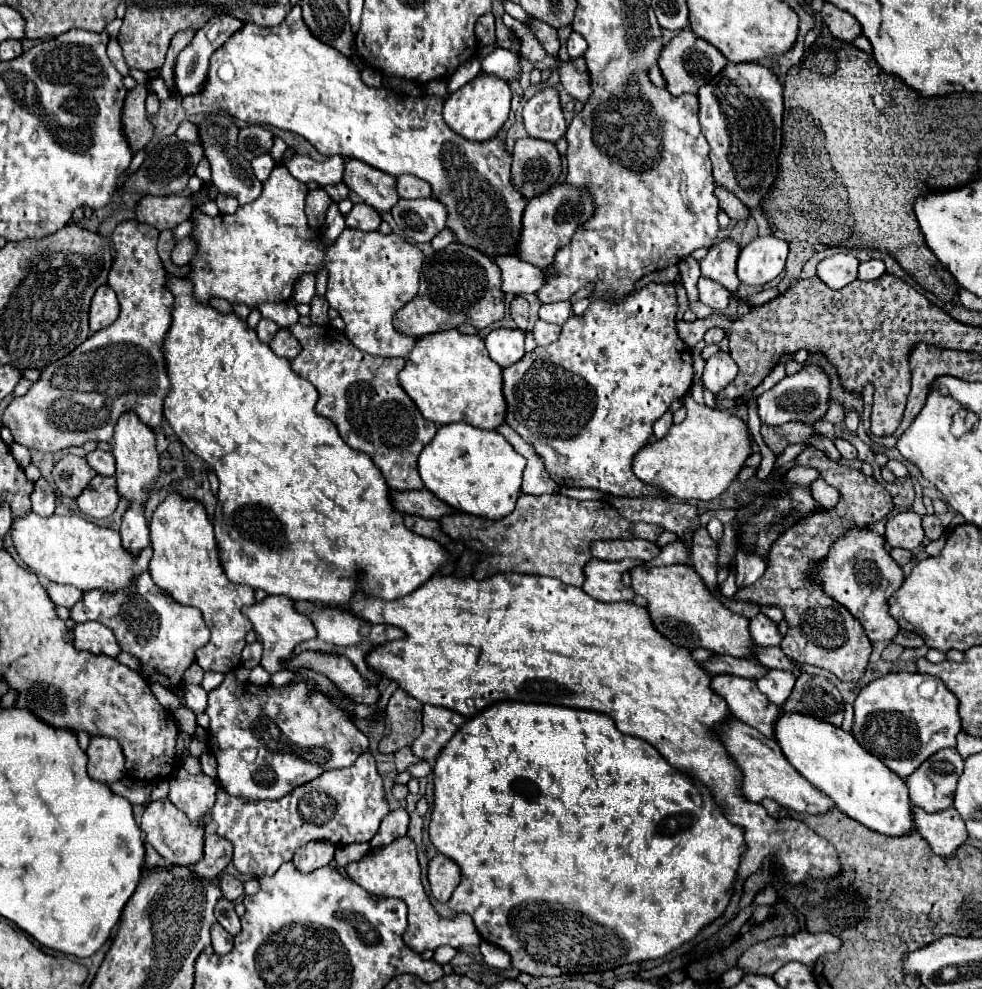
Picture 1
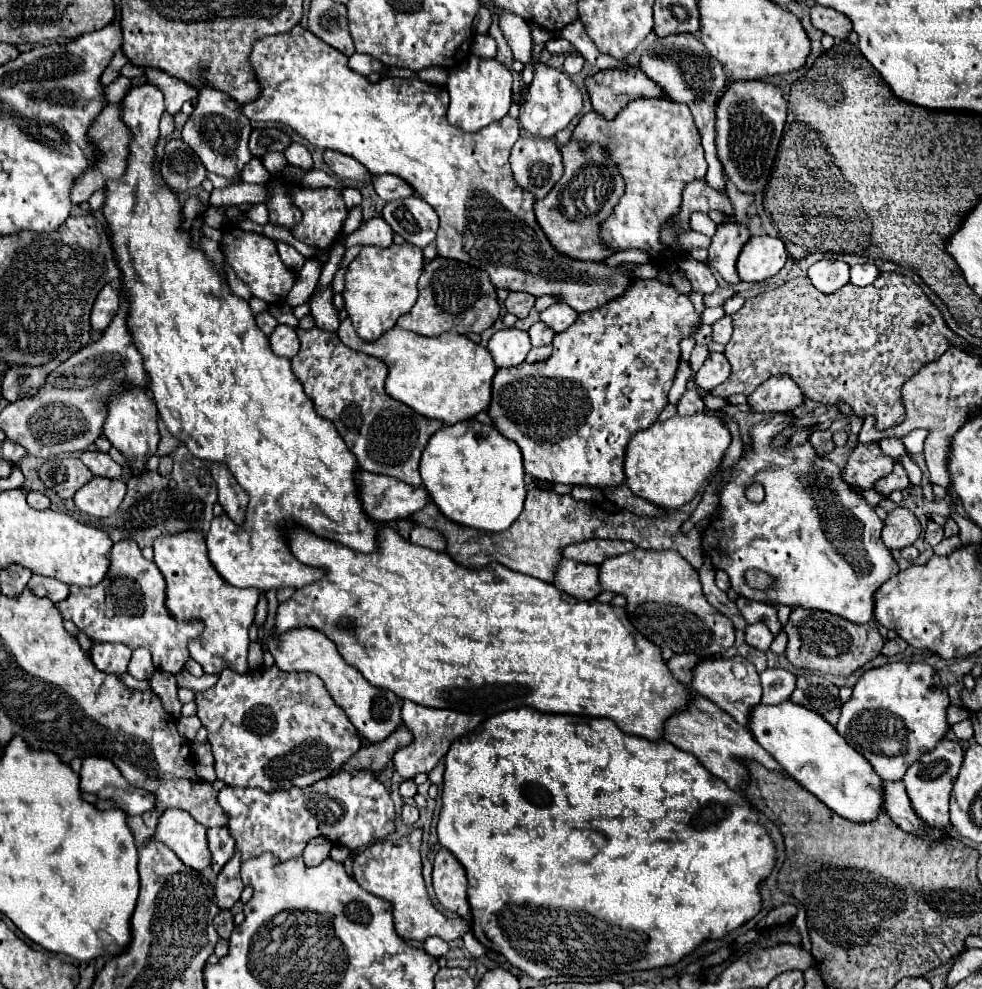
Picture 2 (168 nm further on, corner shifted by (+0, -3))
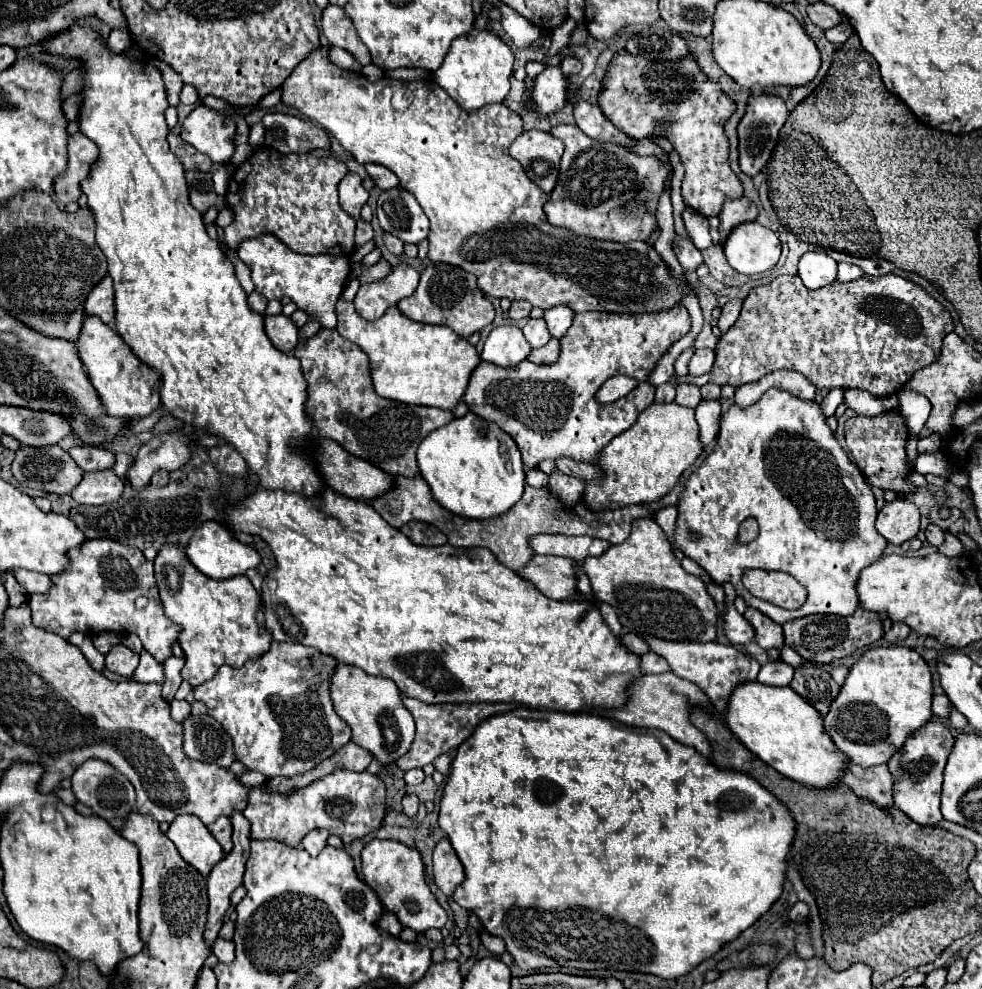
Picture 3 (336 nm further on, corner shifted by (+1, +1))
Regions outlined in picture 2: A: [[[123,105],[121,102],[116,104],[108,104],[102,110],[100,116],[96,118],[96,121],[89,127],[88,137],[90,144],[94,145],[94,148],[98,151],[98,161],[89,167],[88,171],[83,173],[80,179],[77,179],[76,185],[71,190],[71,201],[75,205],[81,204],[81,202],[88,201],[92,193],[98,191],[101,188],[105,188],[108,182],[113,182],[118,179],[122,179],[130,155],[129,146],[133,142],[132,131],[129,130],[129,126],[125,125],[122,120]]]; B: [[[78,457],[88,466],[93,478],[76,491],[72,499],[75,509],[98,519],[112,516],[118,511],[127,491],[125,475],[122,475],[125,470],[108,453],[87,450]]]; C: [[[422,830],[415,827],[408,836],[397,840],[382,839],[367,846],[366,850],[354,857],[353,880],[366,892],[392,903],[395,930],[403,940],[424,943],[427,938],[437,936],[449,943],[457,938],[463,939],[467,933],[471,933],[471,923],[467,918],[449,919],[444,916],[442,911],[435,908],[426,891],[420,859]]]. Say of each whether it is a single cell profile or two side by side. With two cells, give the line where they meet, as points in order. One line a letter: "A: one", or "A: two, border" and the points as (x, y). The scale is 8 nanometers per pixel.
A: one
B: two, border (93, 476), (108, 477), (123, 478)
C: one

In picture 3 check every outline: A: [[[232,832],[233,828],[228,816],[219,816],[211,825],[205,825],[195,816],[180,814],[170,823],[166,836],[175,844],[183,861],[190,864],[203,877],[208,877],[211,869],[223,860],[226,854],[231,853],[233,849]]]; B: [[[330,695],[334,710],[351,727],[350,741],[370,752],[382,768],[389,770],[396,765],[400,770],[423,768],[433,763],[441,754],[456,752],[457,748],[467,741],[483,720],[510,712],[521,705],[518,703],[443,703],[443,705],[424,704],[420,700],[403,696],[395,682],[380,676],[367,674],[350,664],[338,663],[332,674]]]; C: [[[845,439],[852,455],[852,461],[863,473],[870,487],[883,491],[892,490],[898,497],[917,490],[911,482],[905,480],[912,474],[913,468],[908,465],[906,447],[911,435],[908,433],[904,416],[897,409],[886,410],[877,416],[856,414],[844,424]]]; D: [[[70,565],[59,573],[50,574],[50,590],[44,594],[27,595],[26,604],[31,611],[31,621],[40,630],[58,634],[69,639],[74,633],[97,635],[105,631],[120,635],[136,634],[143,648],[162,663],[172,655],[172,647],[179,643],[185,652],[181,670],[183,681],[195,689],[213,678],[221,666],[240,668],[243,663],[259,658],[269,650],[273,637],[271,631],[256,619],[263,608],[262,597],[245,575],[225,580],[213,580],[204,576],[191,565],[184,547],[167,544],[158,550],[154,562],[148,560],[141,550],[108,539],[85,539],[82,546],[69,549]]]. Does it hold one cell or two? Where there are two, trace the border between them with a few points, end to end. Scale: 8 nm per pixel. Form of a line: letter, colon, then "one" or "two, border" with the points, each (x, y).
A: two, border (207, 825), (208, 831), (222, 848), (225, 855)
B: two, border (403, 696), (402, 703), (414, 721), (415, 735), (409, 749), (396, 760), (396, 764)
C: one
D: two, border (153, 563), (153, 577), (163, 612), (179, 626), (176, 641)

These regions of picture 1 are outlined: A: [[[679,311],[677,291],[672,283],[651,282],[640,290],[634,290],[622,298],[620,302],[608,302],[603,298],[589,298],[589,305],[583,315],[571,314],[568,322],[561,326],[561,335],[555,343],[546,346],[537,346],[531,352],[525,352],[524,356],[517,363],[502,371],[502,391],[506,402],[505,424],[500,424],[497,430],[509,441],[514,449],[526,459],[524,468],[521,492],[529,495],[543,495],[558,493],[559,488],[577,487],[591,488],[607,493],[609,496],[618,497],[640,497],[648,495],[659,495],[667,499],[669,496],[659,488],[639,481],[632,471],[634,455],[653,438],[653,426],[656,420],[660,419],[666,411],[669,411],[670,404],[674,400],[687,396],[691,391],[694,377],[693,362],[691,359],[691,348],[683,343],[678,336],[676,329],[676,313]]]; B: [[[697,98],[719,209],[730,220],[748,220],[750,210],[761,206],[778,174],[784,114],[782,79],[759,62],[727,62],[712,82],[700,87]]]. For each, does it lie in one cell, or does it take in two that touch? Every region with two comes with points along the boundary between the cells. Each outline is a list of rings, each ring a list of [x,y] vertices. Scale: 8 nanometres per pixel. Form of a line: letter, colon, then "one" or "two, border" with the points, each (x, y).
A: two, border (505, 424), (533, 449), (549, 477), (559, 487)
B: two, border (715, 184), (717, 183), (727, 188), (749, 210)

